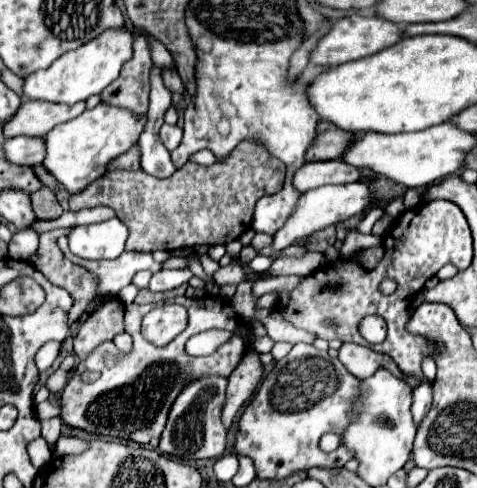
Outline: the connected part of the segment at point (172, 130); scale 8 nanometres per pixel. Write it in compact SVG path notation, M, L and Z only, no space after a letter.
M164 123L162 129L160 129L160 137L162 137L164 145L166 145L170 151L174 151L174 149L178 147L178 143L182 141L182 129L180 129L178 125L168 125L168 123Z

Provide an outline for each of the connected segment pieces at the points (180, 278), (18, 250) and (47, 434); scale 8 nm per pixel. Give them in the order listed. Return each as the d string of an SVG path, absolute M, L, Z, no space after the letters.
M160 269L150 279L150 291L170 291L192 279L190 269Z
M32 229L26 231L16 231L12 235L12 241L8 243L8 255L12 259L22 259L26 261L30 255L34 255L38 249L38 233Z
M58 417L54 419L48 419L48 421L42 421L42 437L48 441L50 445L50 451L56 449L56 441L60 437L60 427L58 427Z

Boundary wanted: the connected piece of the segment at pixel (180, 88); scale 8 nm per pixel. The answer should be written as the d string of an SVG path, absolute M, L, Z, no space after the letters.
M166 69L166 73L162 73L162 77L164 77L166 87L168 87L172 93L184 93L184 85L182 85L176 69Z

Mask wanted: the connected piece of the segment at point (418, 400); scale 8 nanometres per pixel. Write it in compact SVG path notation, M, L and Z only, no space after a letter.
M422 383L420 387L414 389L414 403L412 403L412 417L416 425L426 417L428 409L432 405L432 383Z

